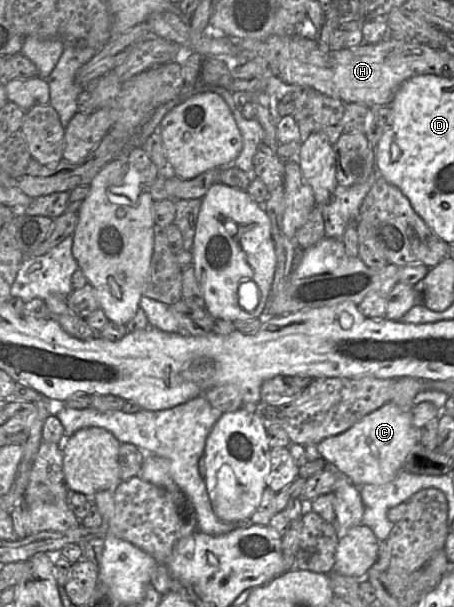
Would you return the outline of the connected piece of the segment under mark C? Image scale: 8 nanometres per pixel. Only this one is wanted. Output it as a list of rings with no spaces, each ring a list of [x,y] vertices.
[[[391,401],[367,414],[346,431],[323,439],[317,444],[317,450],[327,463],[333,464],[352,484],[360,487],[365,484],[385,484],[393,480],[402,470],[409,451],[418,442],[420,429],[412,423],[411,407],[400,407]]]

